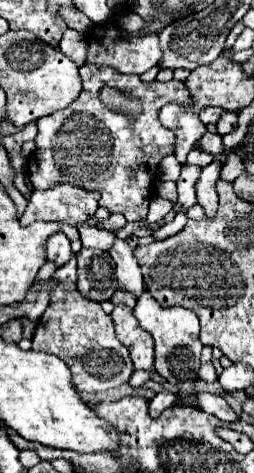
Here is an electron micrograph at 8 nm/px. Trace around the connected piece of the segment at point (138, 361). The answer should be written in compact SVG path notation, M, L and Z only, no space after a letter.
M115 304L115 310L111 312L117 338L129 348L131 360L135 368L151 368L153 366L153 338L149 332L145 332L133 314L131 308L125 304Z

